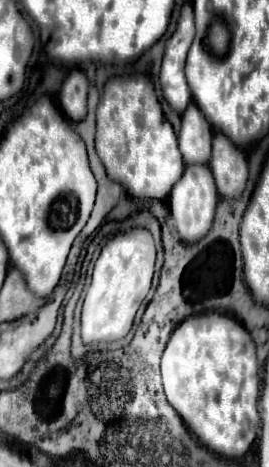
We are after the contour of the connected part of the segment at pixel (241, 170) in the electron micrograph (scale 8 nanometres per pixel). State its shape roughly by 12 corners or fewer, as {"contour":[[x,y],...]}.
{"contour":[[213,135],[209,161],[217,191],[239,197],[247,159],[229,137]]}

